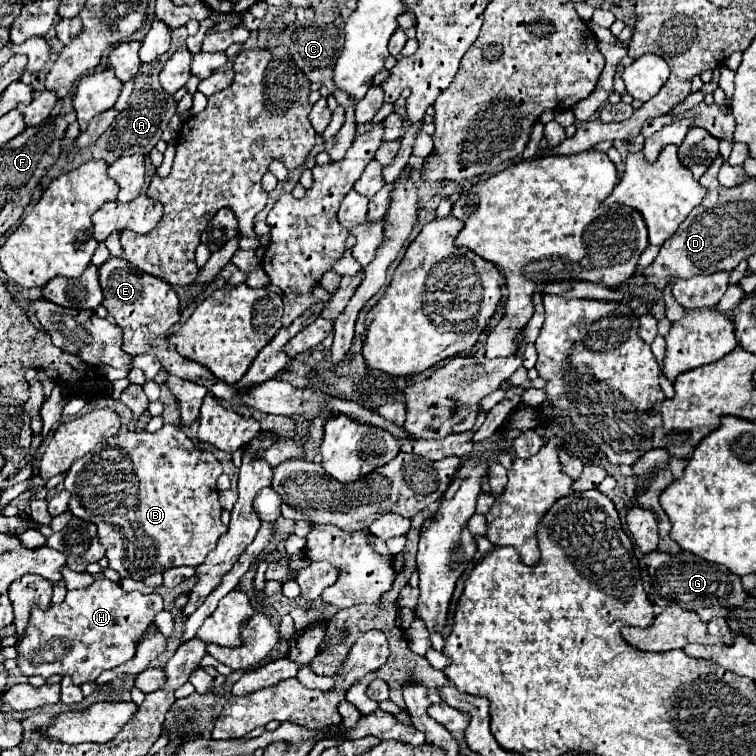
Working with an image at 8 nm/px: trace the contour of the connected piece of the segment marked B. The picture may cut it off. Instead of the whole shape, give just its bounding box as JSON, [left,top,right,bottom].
[64,428,226,580]

